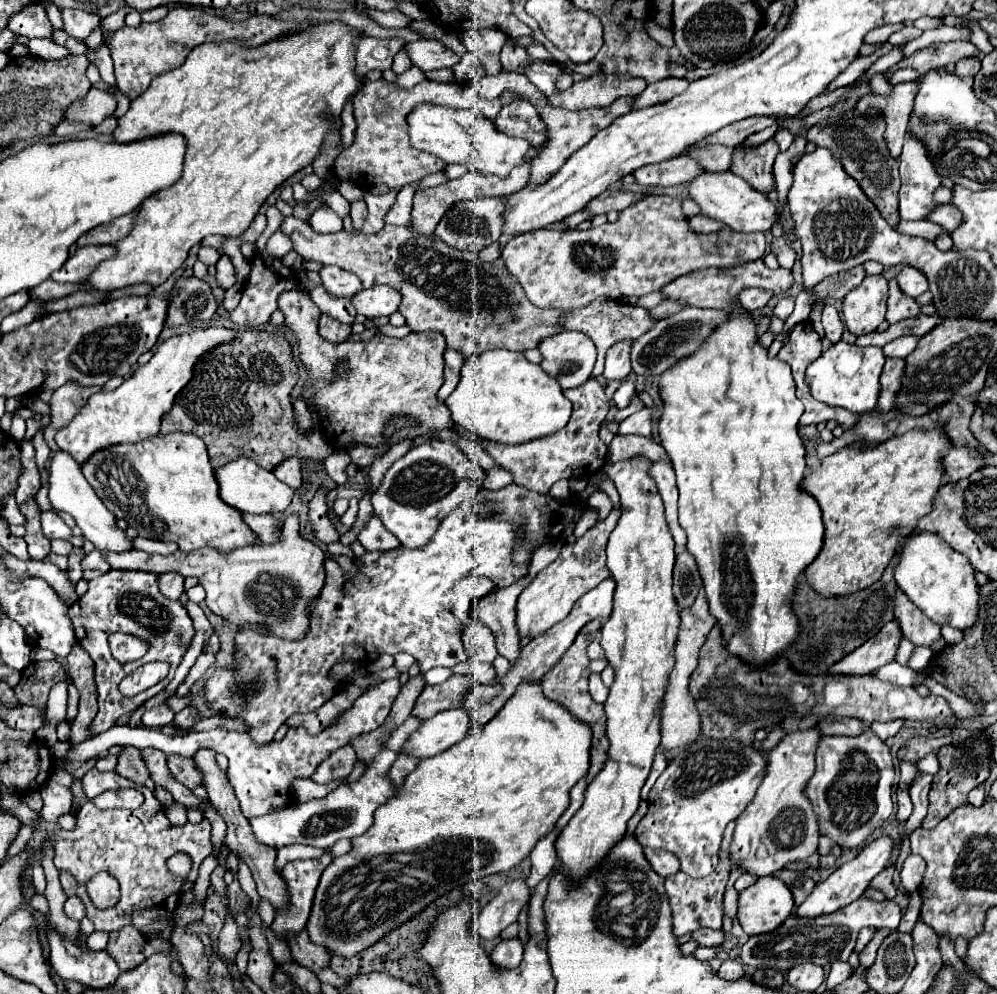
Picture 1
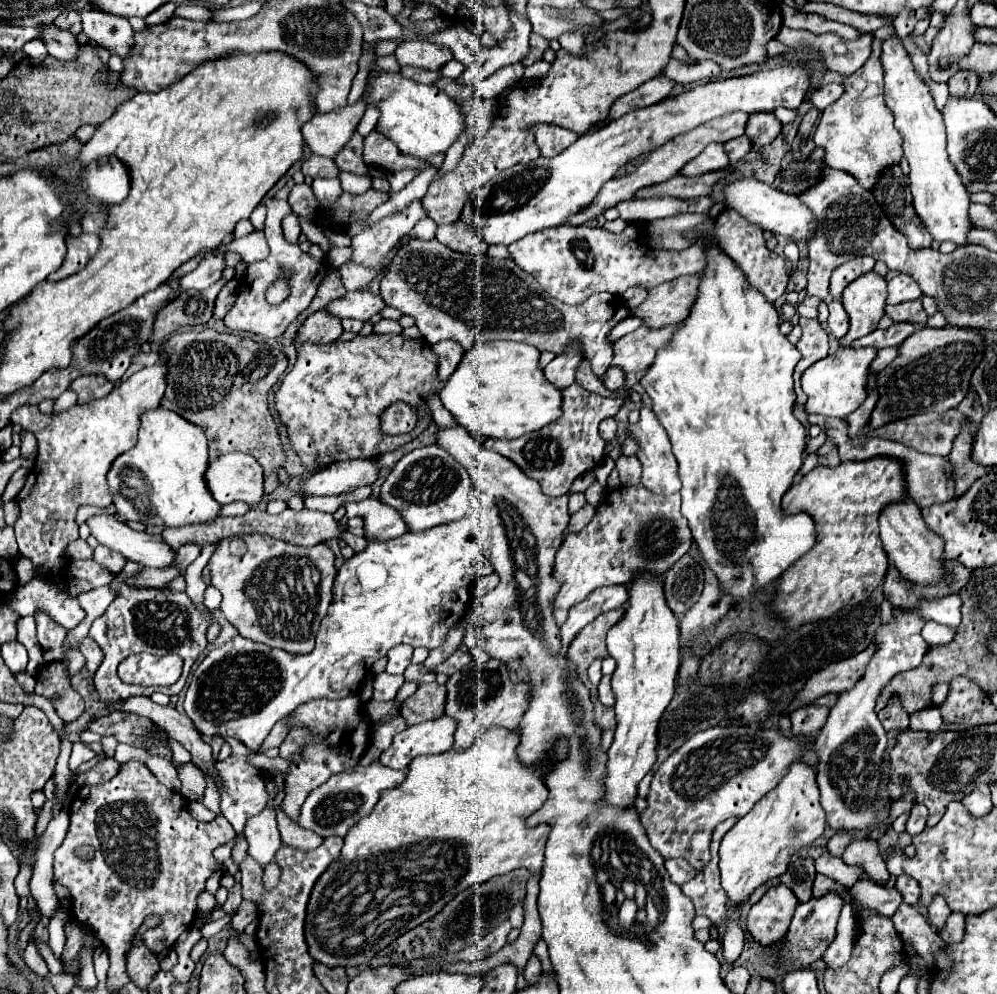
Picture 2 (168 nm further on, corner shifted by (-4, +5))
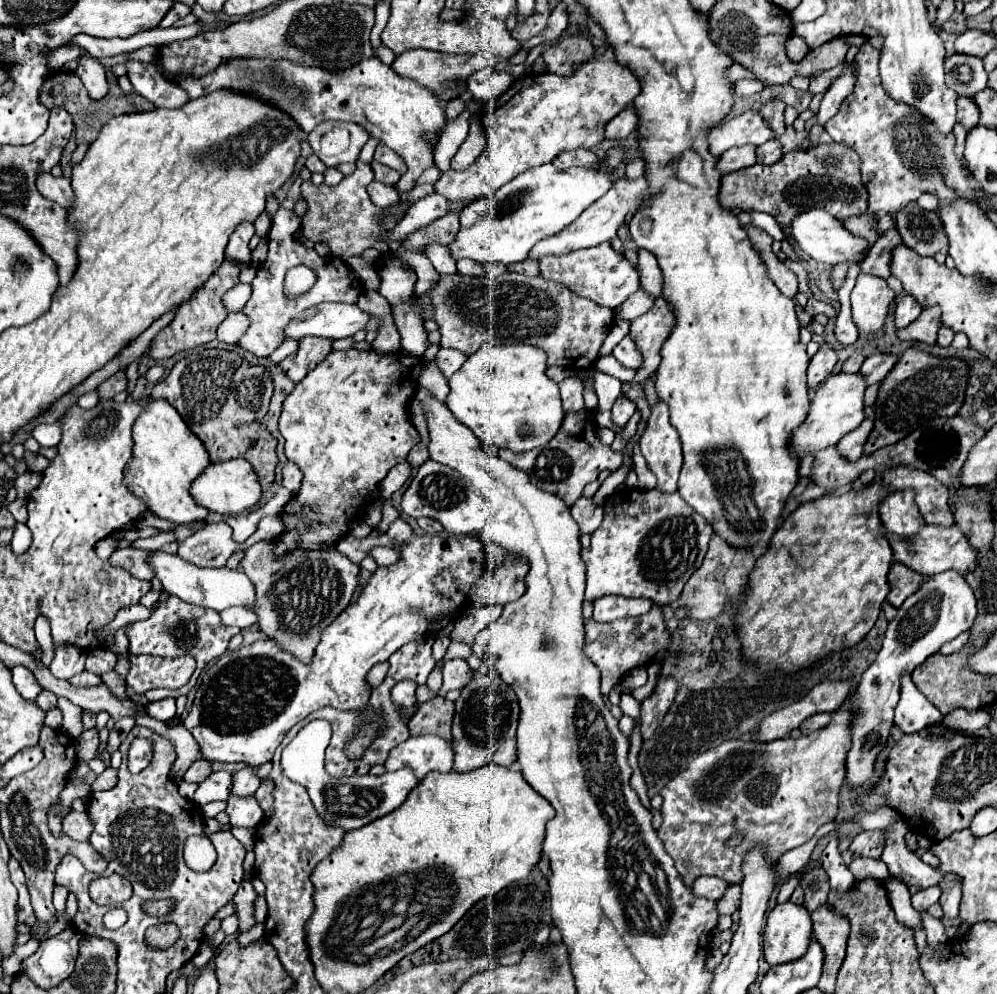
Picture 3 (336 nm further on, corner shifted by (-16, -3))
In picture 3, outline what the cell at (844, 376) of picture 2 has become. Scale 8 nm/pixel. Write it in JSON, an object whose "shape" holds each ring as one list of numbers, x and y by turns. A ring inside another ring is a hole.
{"shape":[[836,372,832,376,828,376,810,406,808,418,804,420,804,424,794,430,792,434,792,448,798,456,804,454,812,454,816,450,824,450,826,446,834,446,842,436,846,436,848,432,852,432,854,428,858,428,864,420,864,390,866,390,866,376,862,372]]}

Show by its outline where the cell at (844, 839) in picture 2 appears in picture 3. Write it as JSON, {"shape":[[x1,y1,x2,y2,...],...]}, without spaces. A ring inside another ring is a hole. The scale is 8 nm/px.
{"shape":[[882,830,862,832,850,844,850,852,864,856,864,858,880,858,882,850,884,850,884,832]]}

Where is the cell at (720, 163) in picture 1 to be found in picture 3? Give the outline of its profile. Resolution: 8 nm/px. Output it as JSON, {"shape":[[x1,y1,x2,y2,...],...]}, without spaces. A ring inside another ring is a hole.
{"shape":[[770,140,770,142,764,142,756,148,756,162,760,164,774,164,782,158,782,148,780,148,780,142,778,140]]}

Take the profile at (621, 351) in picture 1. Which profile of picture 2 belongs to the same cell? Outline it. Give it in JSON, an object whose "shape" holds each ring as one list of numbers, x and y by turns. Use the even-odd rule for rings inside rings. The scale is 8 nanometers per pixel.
{"shape":[[608,368,604,374,604,386,610,392,618,392,624,386,624,370,622,368]]}

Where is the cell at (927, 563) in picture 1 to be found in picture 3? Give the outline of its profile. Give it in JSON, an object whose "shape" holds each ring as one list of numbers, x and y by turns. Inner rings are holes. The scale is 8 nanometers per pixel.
{"shape":[[892,492,880,506,880,518,882,518,882,524,888,532,892,534,898,534,902,538,912,538,920,532,920,526,926,526,916,502,914,502,914,494,912,492]]}

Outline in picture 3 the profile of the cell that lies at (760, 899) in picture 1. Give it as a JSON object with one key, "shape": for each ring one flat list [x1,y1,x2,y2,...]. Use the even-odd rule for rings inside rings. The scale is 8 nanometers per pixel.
{"shape":[[784,902,778,904,774,910,770,910,766,918,766,928,764,928,764,958,770,966,792,962,804,954,808,948,808,938,812,938,812,922,810,914,804,906,794,904,794,902]]}

